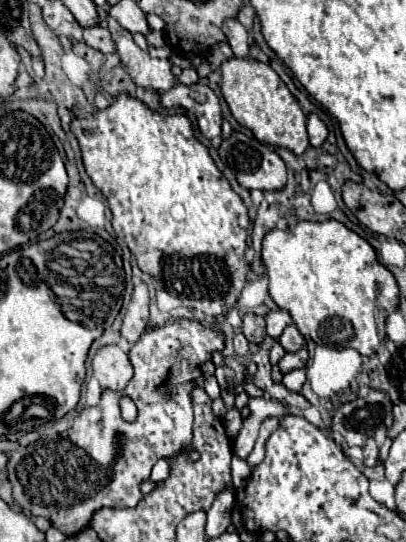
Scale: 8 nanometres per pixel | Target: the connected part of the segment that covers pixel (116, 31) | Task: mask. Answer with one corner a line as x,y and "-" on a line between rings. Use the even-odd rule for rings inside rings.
108,16
106,20
108,20
108,30
112,32
112,38
116,42
116,52
120,56
120,62
128,68
132,80
138,86
166,92
178,84
178,78
172,74
170,60
150,58
148,52
136,46
132,34
126,28
122,28
116,18

